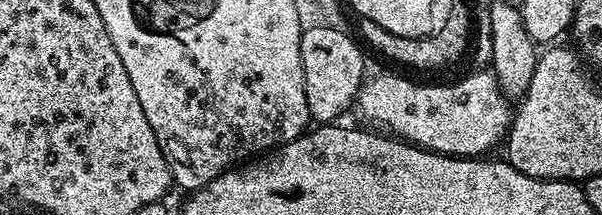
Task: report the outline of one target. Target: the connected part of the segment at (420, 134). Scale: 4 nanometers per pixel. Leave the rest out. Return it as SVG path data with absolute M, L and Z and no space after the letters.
M473 69L470 75L457 79L454 83L412 83L401 75L377 75L366 78L357 93L355 111L366 119L368 126L380 129L390 136L414 147L424 147L427 151L438 151L440 155L459 155L462 157L481 157L497 142L506 138L511 122L510 100L505 97L497 84L492 70Z

